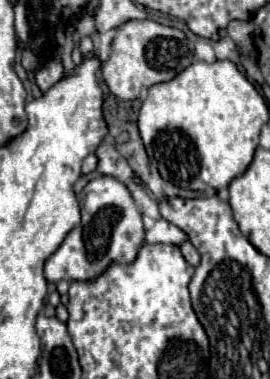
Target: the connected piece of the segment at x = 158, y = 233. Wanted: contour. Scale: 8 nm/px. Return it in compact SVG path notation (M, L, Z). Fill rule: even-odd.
M160 218L154 222L152 228L146 230L146 242L154 244L154 242L162 242L162 244L182 244L186 240L184 232L180 232L180 228L176 228L174 224L170 224L168 220Z

